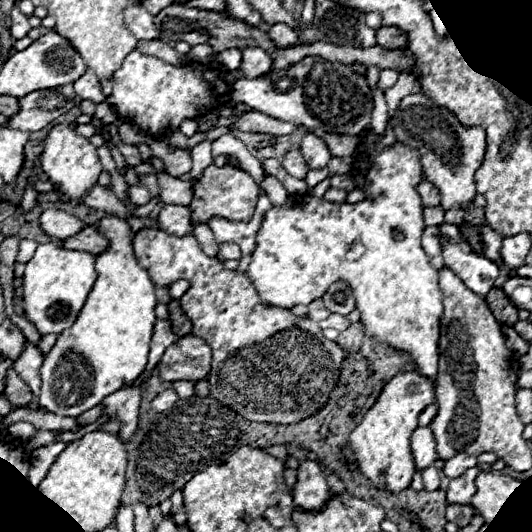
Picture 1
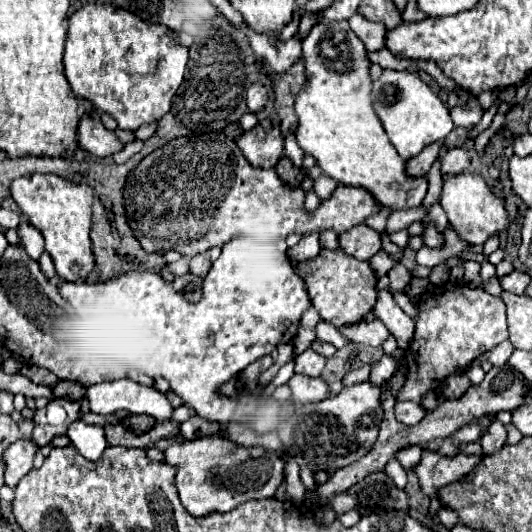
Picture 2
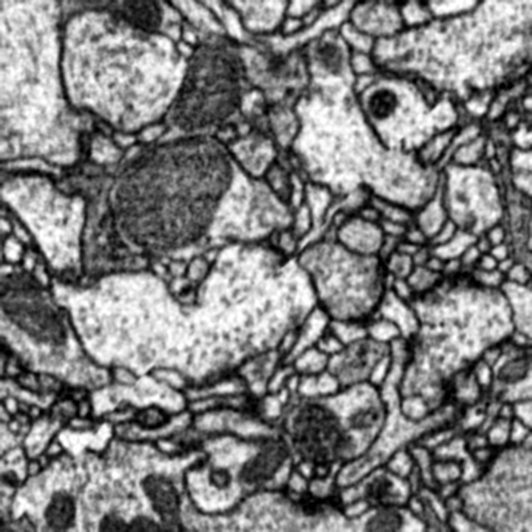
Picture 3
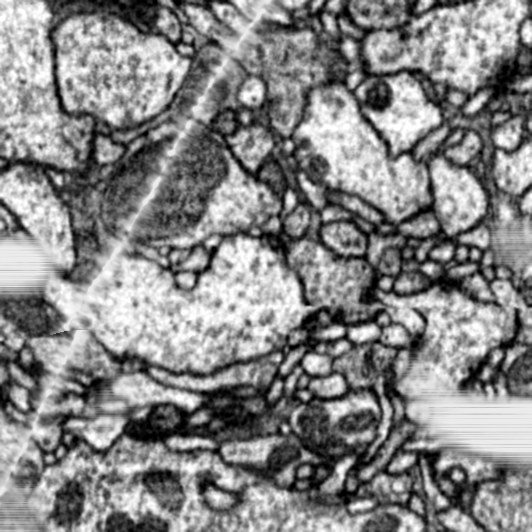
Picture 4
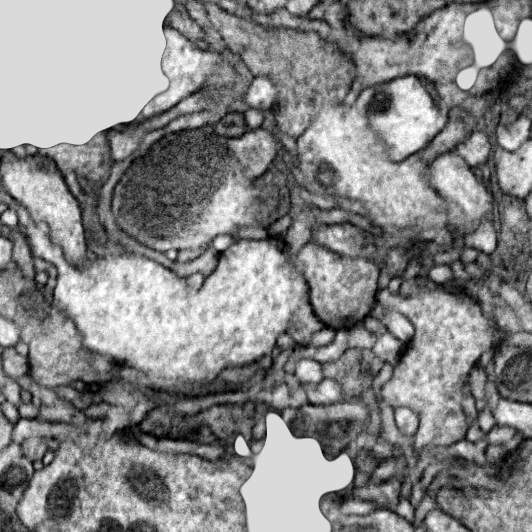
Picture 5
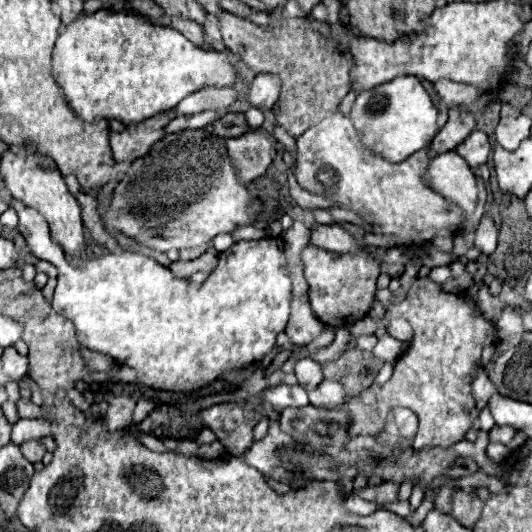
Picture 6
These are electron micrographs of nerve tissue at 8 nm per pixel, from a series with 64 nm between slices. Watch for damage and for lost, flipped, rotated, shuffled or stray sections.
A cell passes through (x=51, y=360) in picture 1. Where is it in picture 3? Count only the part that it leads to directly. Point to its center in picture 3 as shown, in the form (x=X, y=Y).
(x=337, y=149)

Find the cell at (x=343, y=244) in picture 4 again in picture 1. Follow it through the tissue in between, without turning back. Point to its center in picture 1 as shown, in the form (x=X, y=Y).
(x=177, y=220)

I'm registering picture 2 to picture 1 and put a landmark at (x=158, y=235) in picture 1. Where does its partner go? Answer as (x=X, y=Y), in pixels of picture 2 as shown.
(x=368, y=218)

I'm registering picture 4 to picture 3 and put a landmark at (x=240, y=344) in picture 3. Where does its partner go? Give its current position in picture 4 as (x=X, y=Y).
(x=245, y=345)

